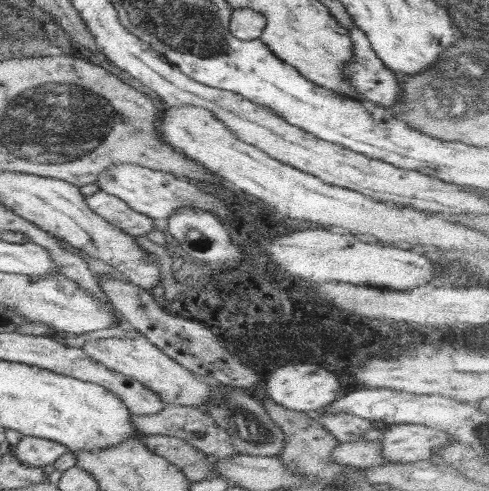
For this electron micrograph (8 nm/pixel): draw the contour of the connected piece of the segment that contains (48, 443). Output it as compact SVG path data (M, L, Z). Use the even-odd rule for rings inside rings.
M25 436L14 446L16 459L30 467L54 464L62 454L69 452L67 446L47 438Z

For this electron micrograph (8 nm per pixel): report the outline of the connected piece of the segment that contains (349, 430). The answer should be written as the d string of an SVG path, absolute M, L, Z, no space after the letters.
M321 414L316 419L338 441L357 441L364 438L364 433L372 429L369 420L354 414Z

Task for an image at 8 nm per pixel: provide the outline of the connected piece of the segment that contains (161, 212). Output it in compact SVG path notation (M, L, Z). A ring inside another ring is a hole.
M112 163L110 167L98 174L95 182L100 191L118 196L122 202L152 220L166 220L174 211L184 206L204 209L222 219L228 216L228 208L222 206L218 197L200 189L200 185L161 170L152 170L145 166L130 163Z

